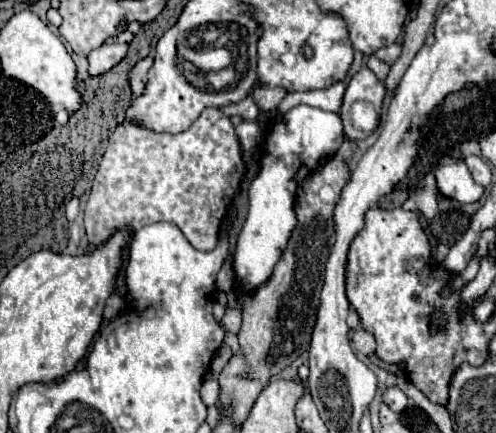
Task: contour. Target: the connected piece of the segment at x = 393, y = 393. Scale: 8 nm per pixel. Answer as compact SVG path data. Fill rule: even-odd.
M390 386L384 390L382 400L394 410L394 412L402 412L406 408L406 394L398 388L398 386Z

